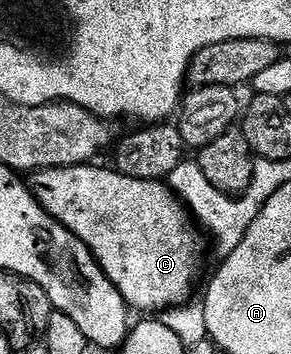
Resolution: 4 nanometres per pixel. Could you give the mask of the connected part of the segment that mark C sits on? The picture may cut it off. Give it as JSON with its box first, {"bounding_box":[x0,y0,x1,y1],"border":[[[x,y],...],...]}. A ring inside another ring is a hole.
{"bounding_box":[30,164,203,314],"border":[[[74,164],[72,168],[41,170],[30,177],[31,193],[49,215],[85,242],[87,249],[95,255],[95,263],[101,266],[109,282],[113,282],[128,309],[140,308],[143,314],[159,314],[188,303],[203,264],[199,261],[201,232],[187,205],[162,180],[138,180],[111,166],[95,167]]]}

